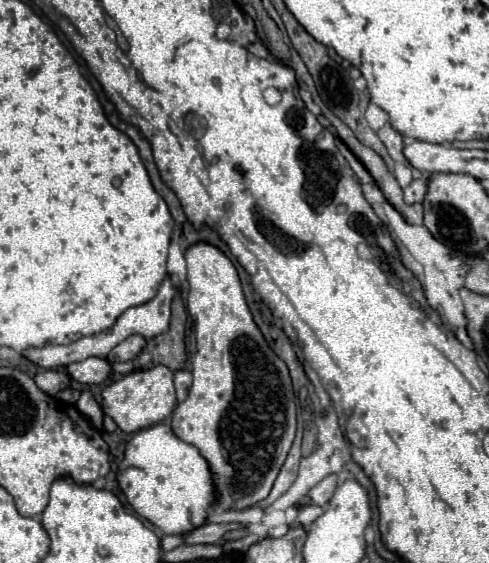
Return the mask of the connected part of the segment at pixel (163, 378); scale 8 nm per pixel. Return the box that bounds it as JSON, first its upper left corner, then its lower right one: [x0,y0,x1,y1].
[102,366,176,432]

